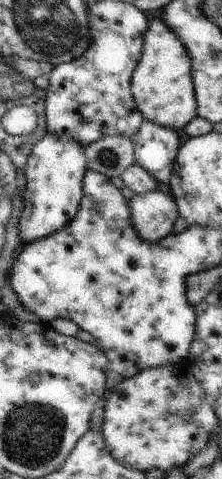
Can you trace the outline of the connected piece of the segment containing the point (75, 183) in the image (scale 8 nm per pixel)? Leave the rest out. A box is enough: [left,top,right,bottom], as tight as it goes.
[19,135,88,244]

